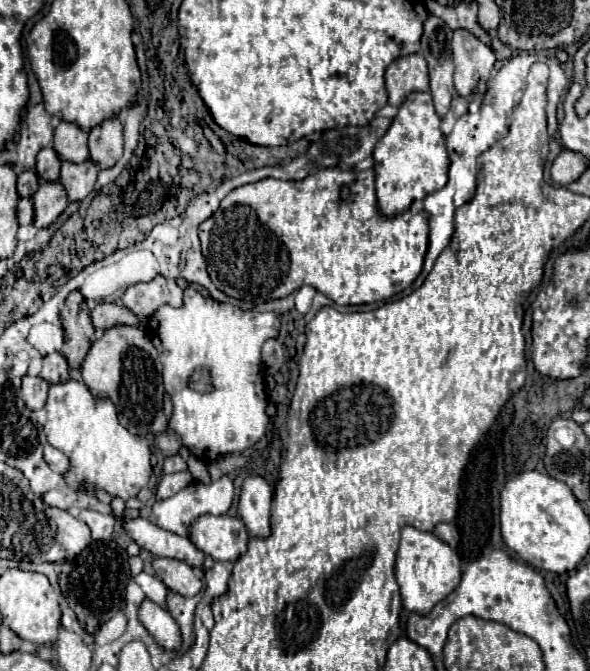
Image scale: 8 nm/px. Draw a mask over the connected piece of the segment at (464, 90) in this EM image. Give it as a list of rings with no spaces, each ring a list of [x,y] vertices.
[[[456,29],[452,37],[452,59],[456,67],[456,95],[464,99],[474,99],[474,93],[486,93],[490,71],[496,61],[492,49],[482,43],[474,33],[466,29]]]

